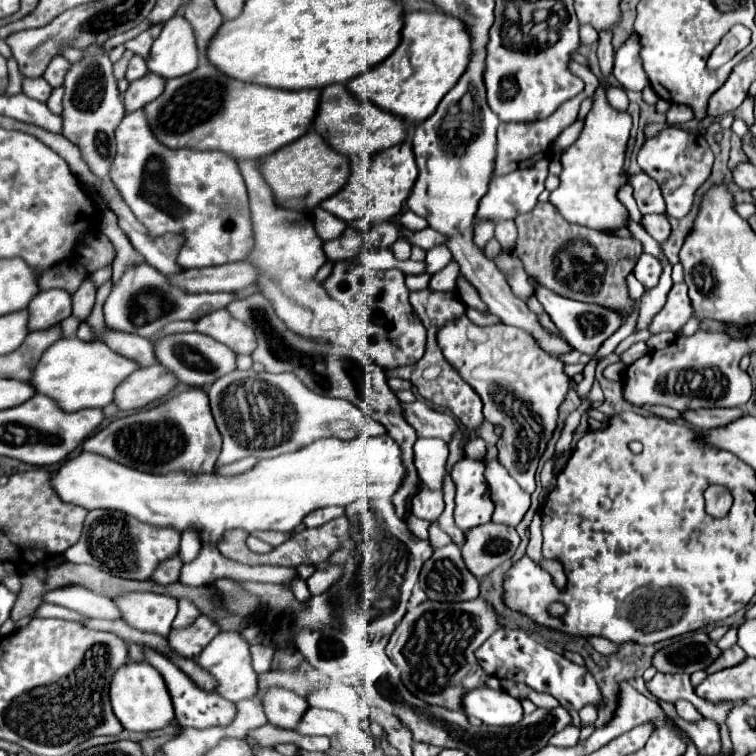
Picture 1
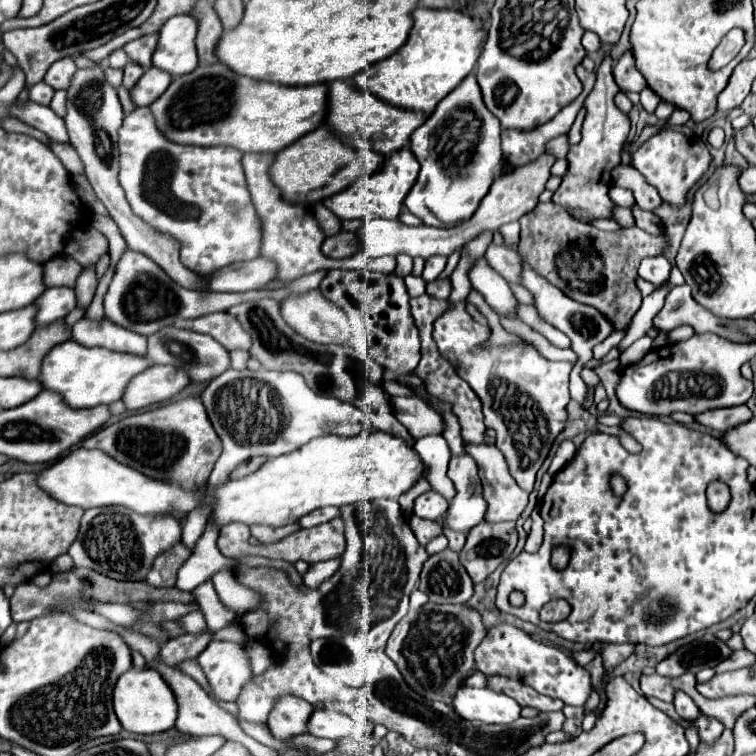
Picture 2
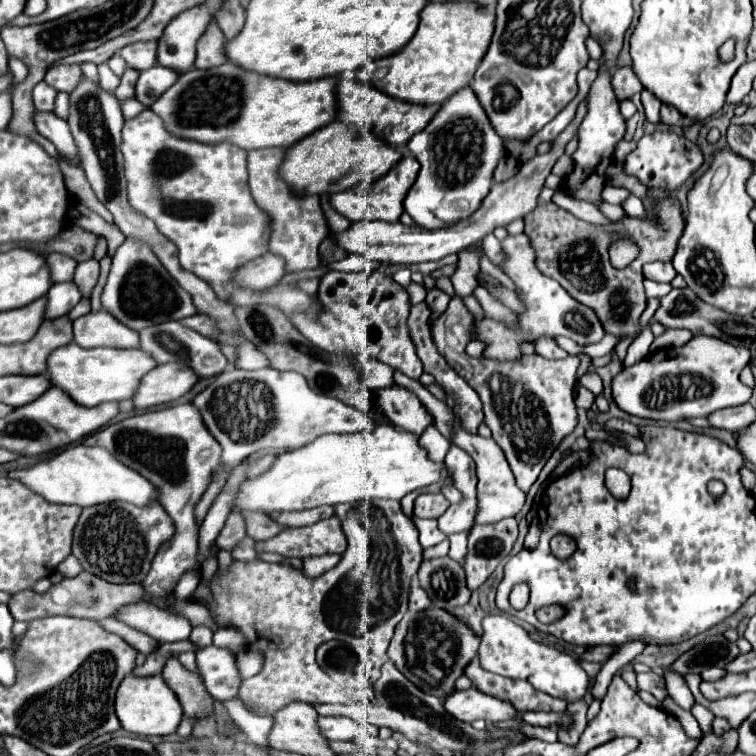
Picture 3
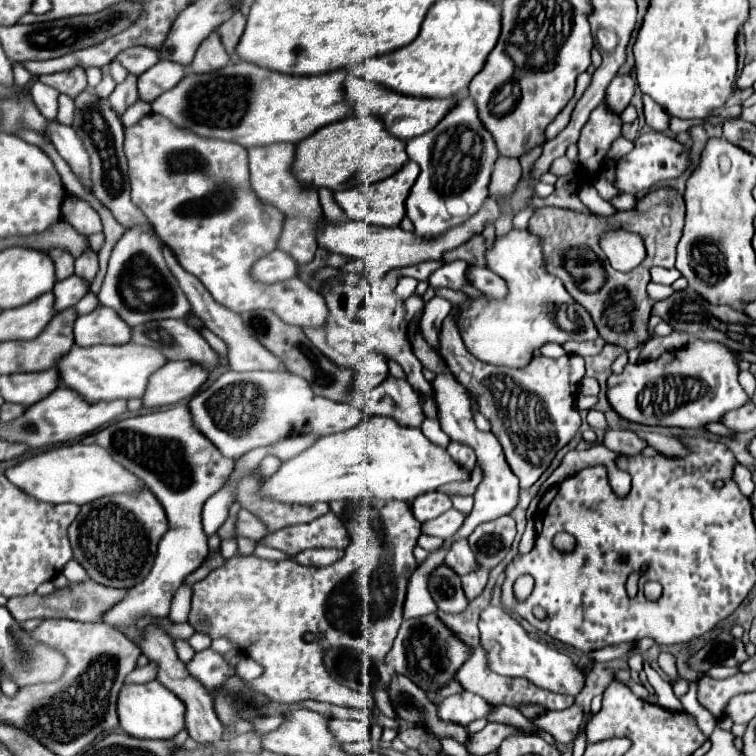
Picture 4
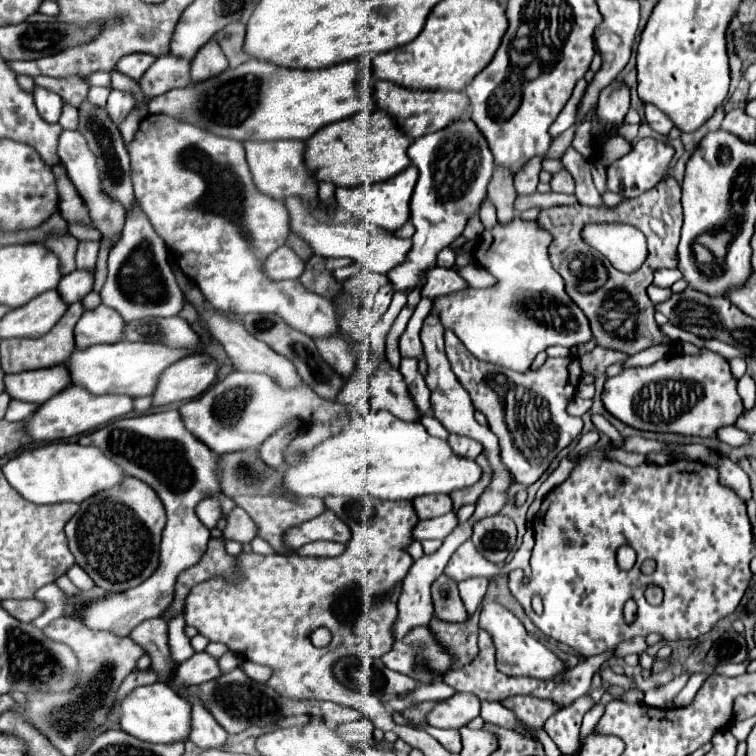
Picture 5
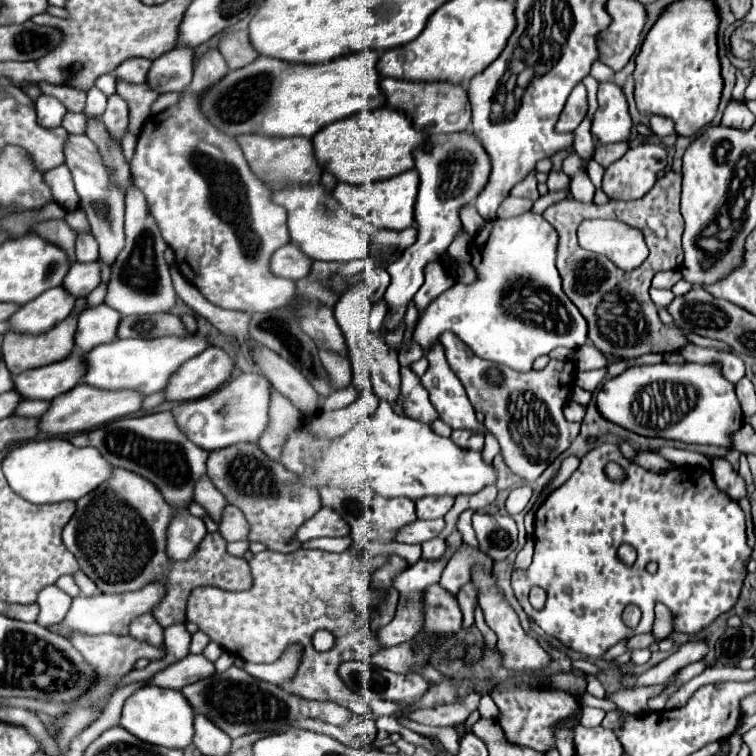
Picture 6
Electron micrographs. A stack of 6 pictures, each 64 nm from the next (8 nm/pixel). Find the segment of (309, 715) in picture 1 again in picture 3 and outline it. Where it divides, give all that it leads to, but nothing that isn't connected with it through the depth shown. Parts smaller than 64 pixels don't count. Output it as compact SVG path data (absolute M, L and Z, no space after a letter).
M318 716L318 728L328 740L352 740L356 736L356 722L342 716Z

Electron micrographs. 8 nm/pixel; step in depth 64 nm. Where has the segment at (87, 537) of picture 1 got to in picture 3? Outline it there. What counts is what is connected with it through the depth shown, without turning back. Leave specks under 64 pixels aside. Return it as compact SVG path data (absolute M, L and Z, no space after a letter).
M124 502L98 504L82 510L82 516L74 528L72 554L84 570L108 582L142 582L154 554L160 550L162 542L168 542L174 536L174 532L174 522L160 504L152 504L152 508L136 508Z

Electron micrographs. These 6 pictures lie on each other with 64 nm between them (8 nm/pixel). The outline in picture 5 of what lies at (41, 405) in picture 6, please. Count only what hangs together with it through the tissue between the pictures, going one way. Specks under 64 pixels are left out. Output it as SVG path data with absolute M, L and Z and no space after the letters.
M12 400L8 410L6 410L6 420L8 422L20 422L26 420L28 416L32 416L32 412L38 408L38 404L28 404L28 402L20 402L20 400Z

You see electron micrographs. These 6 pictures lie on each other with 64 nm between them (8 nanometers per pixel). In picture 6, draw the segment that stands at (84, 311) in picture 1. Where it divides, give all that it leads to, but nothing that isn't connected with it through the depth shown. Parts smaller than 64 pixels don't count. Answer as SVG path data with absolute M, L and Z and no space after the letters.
M78 234L76 238L76 262L96 262L98 260L98 244L90 234Z

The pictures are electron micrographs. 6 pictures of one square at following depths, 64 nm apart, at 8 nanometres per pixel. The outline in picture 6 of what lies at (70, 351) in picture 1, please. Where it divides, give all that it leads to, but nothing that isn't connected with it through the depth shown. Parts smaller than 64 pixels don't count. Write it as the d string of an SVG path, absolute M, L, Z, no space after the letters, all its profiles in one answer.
M192 334L188 338L168 336L156 340L114 340L110 344L100 344L92 348L88 354L82 354L86 362L86 374L82 382L98 390L136 390L148 396L162 390L168 382L168 376L176 372L182 362L194 358L206 348L208 342L198 334Z

